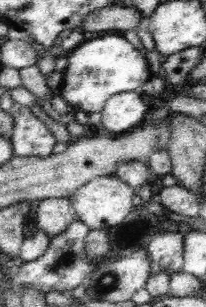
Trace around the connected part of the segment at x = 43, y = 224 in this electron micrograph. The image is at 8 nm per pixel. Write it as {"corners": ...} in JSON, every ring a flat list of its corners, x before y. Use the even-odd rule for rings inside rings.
{"corners":[[67,198,41,199,35,211,35,224,49,236,49,239,63,231,75,218,75,210]]}

